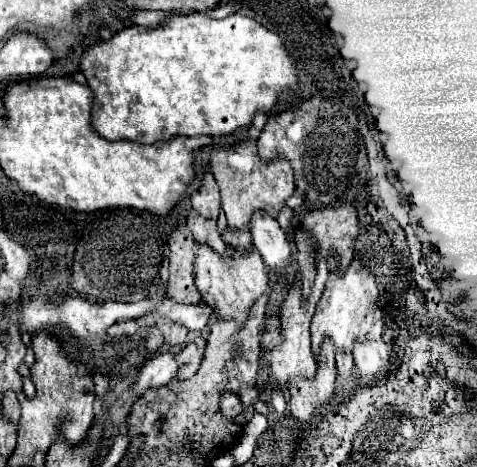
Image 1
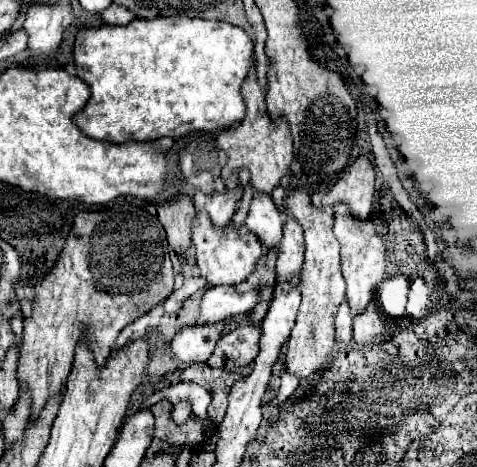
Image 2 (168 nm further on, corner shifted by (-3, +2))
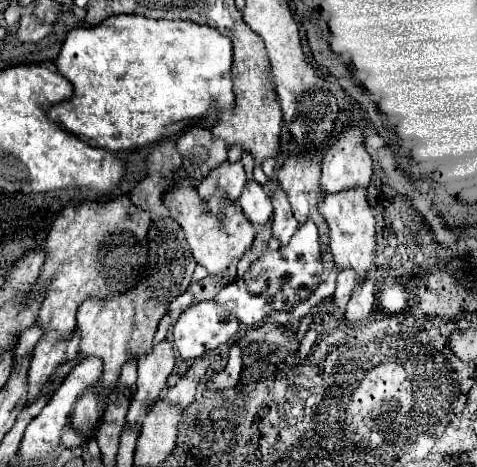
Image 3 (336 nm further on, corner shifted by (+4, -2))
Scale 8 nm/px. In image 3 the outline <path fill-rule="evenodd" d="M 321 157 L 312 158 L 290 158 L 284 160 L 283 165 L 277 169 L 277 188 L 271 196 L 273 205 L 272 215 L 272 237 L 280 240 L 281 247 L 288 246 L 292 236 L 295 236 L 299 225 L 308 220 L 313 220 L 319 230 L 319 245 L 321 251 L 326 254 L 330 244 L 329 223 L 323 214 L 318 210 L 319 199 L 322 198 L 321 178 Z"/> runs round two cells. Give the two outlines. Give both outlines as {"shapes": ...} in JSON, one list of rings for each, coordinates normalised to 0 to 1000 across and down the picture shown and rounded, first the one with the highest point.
{"shapes":[[[[673,336],[608,338],[608,343],[593,345],[593,353],[581,362],[579,375],[581,394],[597,409],[606,437],[610,437],[612,458],[625,482],[633,482],[646,471],[656,471],[662,478],[665,493],[669,493],[669,525],[673,537],[683,544],[692,522],[690,478],[667,450],[669,426],[677,420],[671,394],[673,345]]],[[[587,396],[577,403],[577,411],[568,420],[572,439],[570,460],[570,507],[587,514],[589,529],[604,527],[612,505],[618,505],[625,493],[625,475],[612,458],[610,437],[606,437],[604,422]]]]}

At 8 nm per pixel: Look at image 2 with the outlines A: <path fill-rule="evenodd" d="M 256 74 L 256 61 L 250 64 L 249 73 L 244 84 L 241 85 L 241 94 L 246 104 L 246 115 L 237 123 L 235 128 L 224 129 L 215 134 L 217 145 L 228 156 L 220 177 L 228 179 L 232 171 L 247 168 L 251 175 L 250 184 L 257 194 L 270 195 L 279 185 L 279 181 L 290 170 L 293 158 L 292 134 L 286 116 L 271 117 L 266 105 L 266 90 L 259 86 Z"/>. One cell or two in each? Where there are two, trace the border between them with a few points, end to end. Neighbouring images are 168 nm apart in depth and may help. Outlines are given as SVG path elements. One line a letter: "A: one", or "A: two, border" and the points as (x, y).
A: one

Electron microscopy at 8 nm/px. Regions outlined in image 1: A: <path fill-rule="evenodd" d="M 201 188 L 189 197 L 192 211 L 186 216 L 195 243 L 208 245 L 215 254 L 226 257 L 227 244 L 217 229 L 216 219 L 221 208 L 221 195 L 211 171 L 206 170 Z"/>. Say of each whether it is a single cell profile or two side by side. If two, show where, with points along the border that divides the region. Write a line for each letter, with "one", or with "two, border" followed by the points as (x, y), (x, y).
A: two, border (192, 210), (206, 218), (215, 219)

